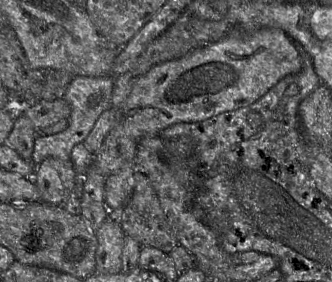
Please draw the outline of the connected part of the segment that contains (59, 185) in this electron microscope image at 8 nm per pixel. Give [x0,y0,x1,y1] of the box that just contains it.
[31,157,77,206]

